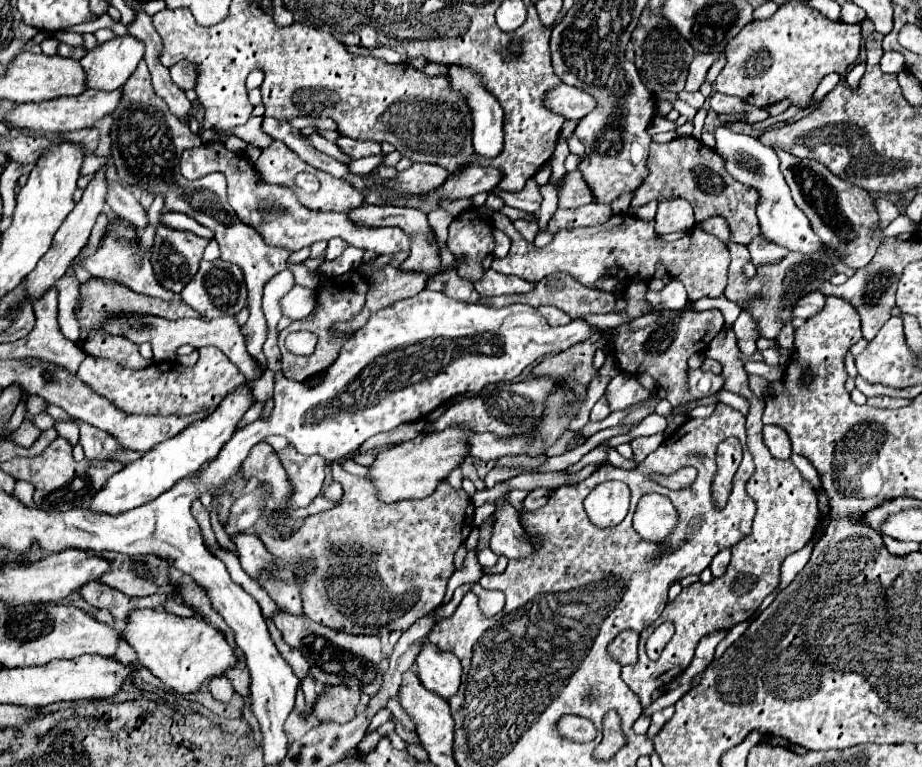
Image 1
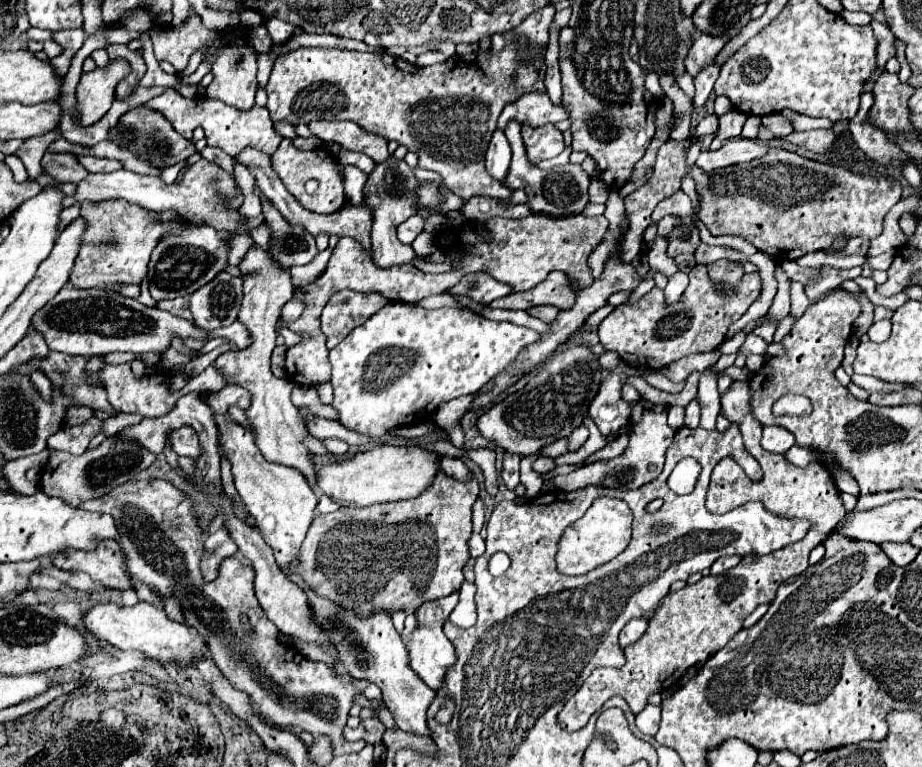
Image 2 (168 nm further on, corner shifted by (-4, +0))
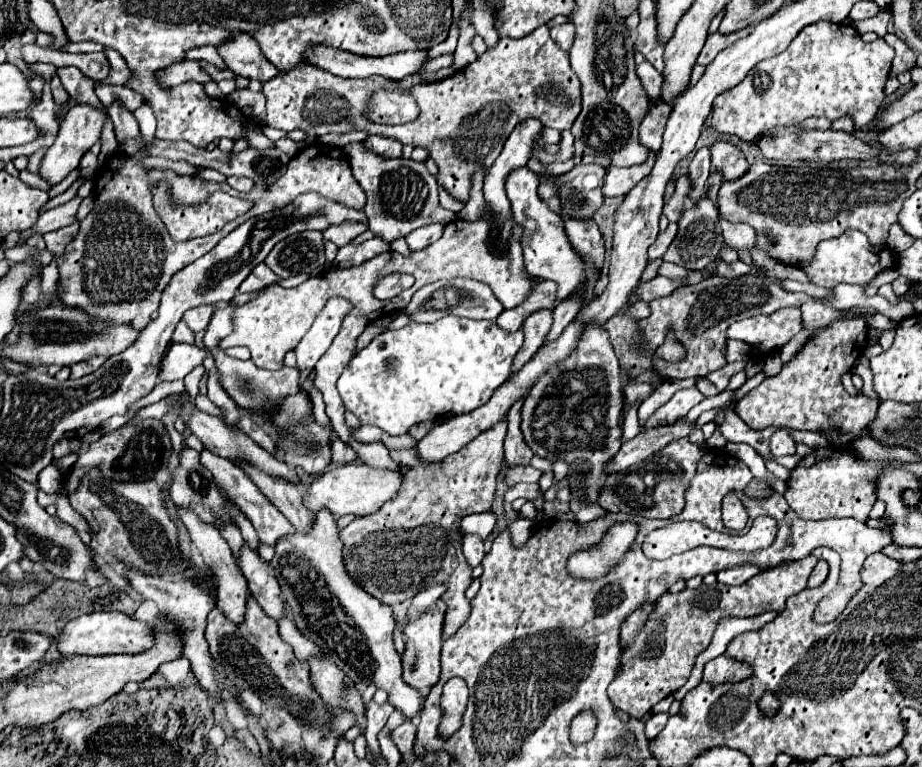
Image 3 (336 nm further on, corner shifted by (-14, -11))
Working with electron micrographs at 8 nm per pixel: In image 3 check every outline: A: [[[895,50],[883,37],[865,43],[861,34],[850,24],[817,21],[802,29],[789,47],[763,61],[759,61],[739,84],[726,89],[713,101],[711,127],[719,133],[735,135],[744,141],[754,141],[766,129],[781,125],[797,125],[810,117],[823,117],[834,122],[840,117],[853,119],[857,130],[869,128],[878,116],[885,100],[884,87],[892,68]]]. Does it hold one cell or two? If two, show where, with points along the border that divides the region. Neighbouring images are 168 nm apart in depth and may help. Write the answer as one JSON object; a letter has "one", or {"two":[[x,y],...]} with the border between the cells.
{"A":"one"}

